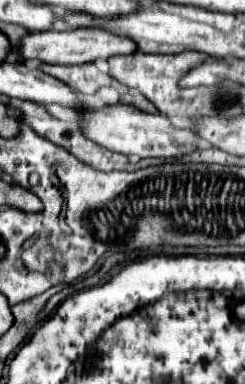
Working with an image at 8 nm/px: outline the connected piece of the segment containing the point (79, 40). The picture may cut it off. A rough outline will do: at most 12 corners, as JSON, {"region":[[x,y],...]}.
{"region":[[104,28],[26,34],[18,54],[84,64],[132,54],[134,40]]}

